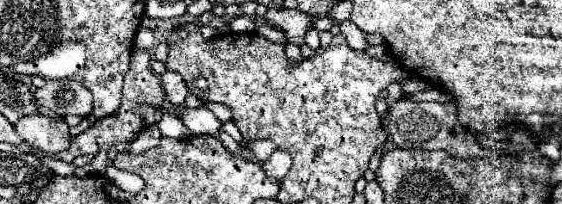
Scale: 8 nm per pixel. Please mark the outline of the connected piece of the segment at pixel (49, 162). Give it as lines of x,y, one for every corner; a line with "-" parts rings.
40,158
42,164
45,164
48,168
53,170
55,174
61,176
70,176
74,173
75,165
73,163
66,163
61,160
51,159
51,158

